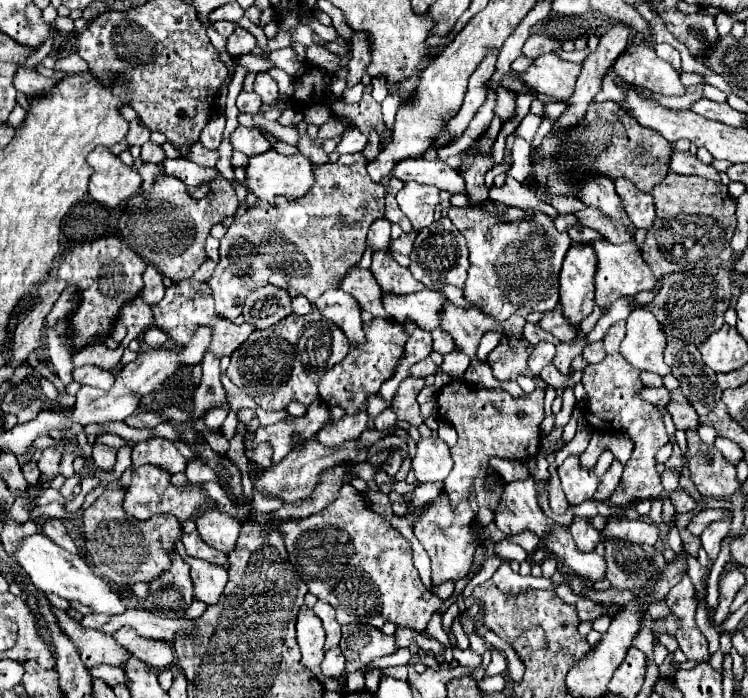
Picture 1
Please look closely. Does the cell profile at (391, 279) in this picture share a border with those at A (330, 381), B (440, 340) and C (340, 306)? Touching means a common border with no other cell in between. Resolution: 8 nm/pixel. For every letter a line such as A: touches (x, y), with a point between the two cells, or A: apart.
A: apart
B: apart
C: apart

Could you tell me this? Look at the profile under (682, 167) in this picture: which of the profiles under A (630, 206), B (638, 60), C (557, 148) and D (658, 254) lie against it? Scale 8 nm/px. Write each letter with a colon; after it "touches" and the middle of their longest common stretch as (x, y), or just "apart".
A: apart
B: apart
C: touches (670, 157)
D: touches (696, 174)

